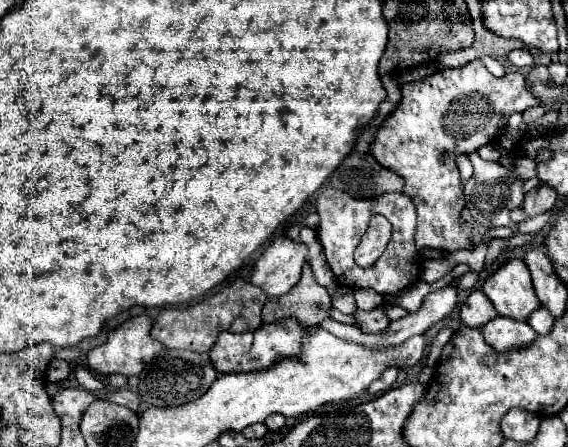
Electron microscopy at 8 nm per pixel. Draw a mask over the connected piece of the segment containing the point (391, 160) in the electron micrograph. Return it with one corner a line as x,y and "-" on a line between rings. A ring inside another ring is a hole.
471,61
467,67
459,69
443,69
431,77
425,77
423,81
407,83
403,85
403,103
397,105
397,109
383,121
379,131
375,133
375,139
371,143
371,155
375,161
397,173
405,179
405,195
411,197
417,209
417,233
415,233
415,245
417,249
429,247
439,251
473,251
473,227
471,223
461,219
461,211
465,207
463,195
461,195
461,175
455,165
455,157
461,153
473,153
481,145
487,145
495,139
499,133
499,123
503,121
503,115
511,115
513,111
523,113
529,107
541,105
541,101
525,87
525,77
519,73
507,73
503,79
493,77
481,61

